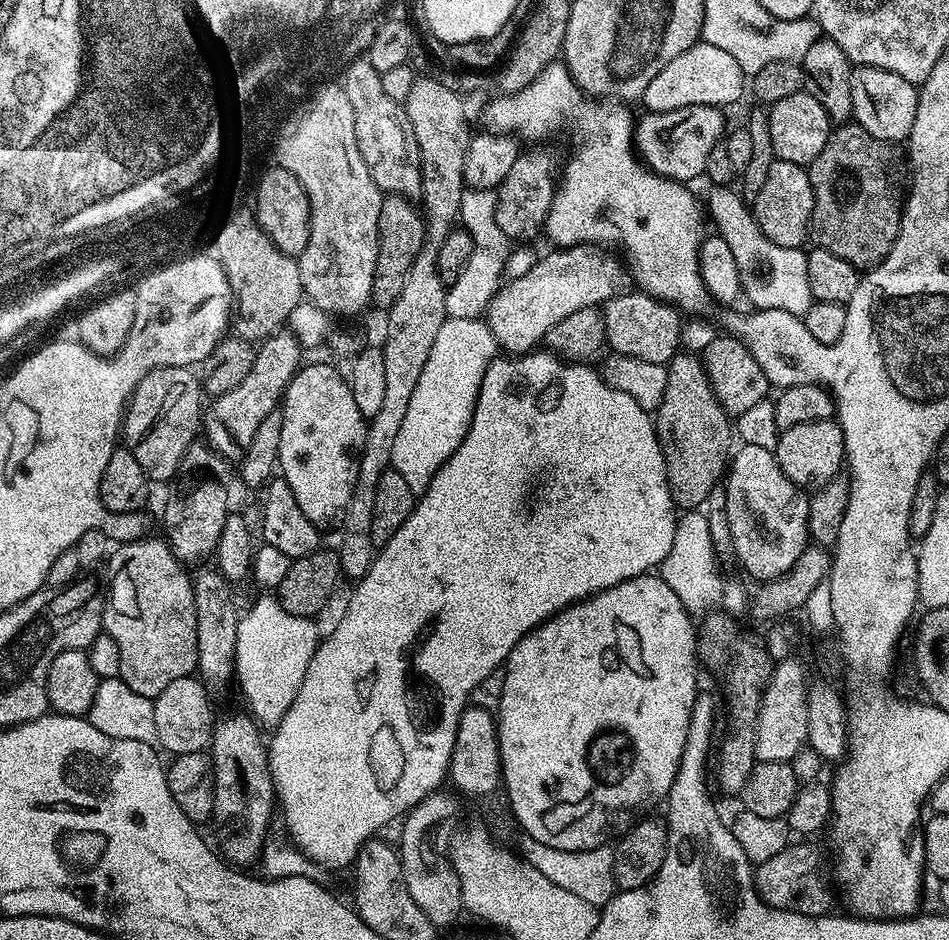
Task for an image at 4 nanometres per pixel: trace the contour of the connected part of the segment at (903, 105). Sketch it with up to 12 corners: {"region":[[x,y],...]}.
{"region":[[853,67],[852,115],[874,138],[907,141],[917,85]]}

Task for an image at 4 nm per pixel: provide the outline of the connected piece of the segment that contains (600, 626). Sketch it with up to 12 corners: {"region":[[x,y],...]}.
{"region":[[659,574],[510,650],[527,835],[603,848],[665,799],[698,632]]}

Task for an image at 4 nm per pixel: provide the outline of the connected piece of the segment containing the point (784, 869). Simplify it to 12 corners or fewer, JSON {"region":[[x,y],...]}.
{"region":[[812,842],[789,843],[755,865],[771,908],[833,911],[833,885]]}

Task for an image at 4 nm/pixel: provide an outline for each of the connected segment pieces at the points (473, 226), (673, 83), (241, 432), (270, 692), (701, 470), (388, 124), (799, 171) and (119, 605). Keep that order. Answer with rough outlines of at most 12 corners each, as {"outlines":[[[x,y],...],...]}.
{"outlines":[[[465,189],[459,221],[472,240],[445,291],[445,315],[479,319],[508,276],[538,259],[497,224],[493,189]],[[703,40],[678,54],[641,96],[650,112],[736,103],[748,80]],[[295,334],[256,348],[250,374],[203,409],[203,439],[243,459],[301,367]],[[260,594],[240,616],[234,680],[279,724],[322,639]],[[668,361],[654,413],[677,509],[729,467],[734,424],[704,361]],[[368,58],[342,72],[358,150],[381,193],[419,197],[403,103]],[[775,159],[750,207],[762,234],[787,248],[809,239],[807,167]],[[167,539],[121,544],[103,631],[119,679],[162,694],[193,675],[192,576]]]}

